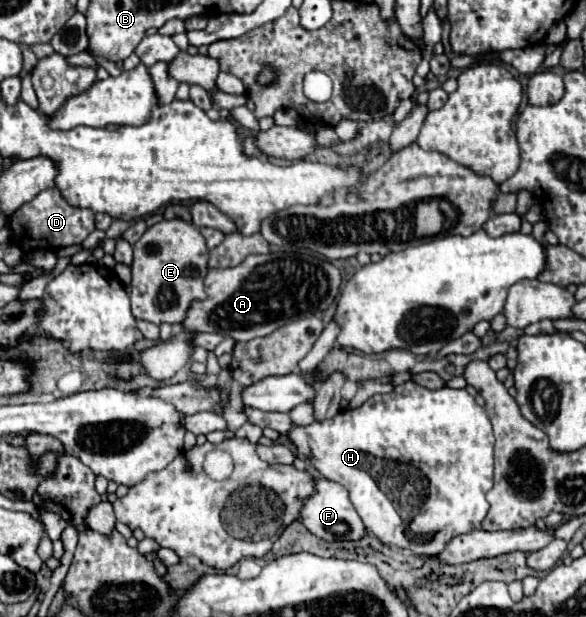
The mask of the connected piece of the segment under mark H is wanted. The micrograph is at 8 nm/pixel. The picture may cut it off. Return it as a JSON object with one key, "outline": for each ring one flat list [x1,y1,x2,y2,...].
{"outline":[[412,380,396,386,392,392,388,394,376,394,372,398,368,398,360,408,356,410,340,410,334,418,324,420,324,422,314,422,306,428,302,426,294,426,288,432,290,440,296,444,298,454,304,454,306,460,310,460,310,464,328,480,334,480,338,484,342,484,344,488,350,490,350,500,356,506,360,518,364,520,364,526,370,534,374,534,382,544,394,544,398,548,408,548,414,554,422,556,422,558,434,558,438,556,448,540,460,536,460,534,468,534,480,528,484,516,488,514,488,500,486,500,486,492,492,488,492,468,494,468,494,436,492,436,492,424,490,418,486,414,486,410,482,406,476,404,476,400,466,392,466,390,454,390,448,386,442,386,438,390,428,390,422,388,418,384,414,384]]}

